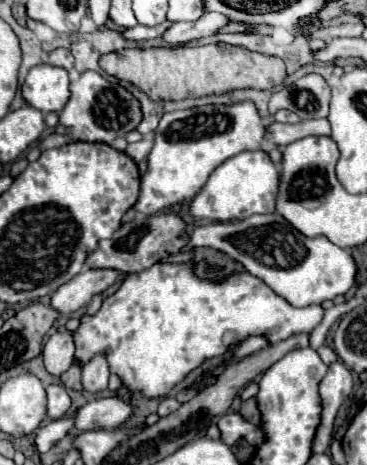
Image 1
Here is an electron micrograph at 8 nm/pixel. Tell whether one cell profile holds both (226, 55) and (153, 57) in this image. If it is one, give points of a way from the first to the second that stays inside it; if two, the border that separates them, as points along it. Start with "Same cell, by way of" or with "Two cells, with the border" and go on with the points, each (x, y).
Same cell, by way of (190, 67)

